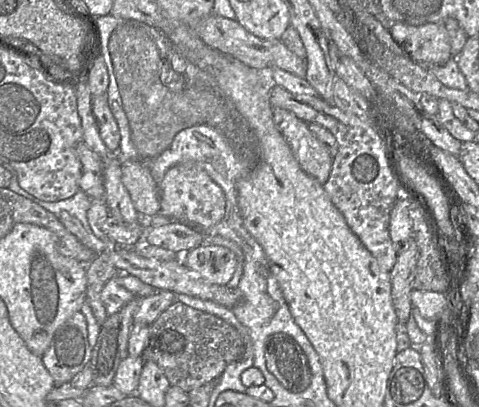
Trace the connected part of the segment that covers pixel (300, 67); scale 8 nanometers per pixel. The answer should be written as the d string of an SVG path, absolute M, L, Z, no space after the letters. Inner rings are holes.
M211 14L200 20L193 31L207 46L230 55L252 68L266 72L272 68L279 68L298 77L306 77L306 58L296 56L284 45L281 39L262 39L249 33L236 20Z

